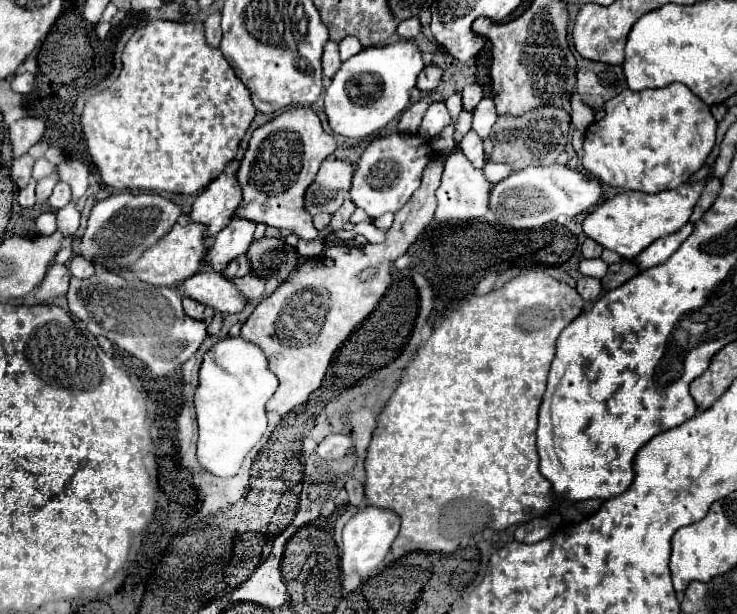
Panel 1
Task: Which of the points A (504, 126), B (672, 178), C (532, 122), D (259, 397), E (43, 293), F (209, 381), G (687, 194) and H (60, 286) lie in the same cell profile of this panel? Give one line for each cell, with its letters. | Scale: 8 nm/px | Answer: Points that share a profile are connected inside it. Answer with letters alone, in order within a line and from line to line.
A C
B
D F
E H
G

